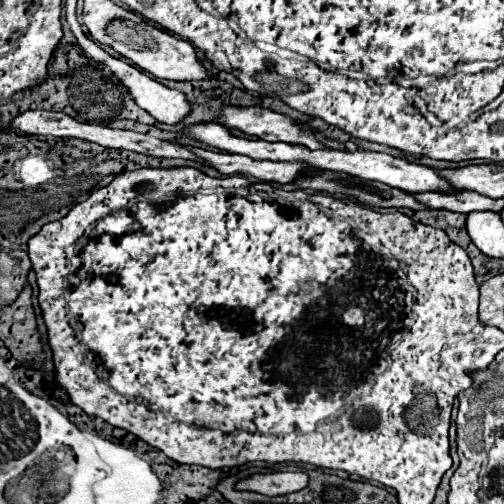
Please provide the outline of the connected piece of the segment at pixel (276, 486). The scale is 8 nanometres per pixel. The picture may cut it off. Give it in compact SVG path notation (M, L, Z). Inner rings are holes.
M274 472L274 474L254 474L236 484L238 490L252 490L264 496L284 496L298 492L308 486L308 476L304 472Z

